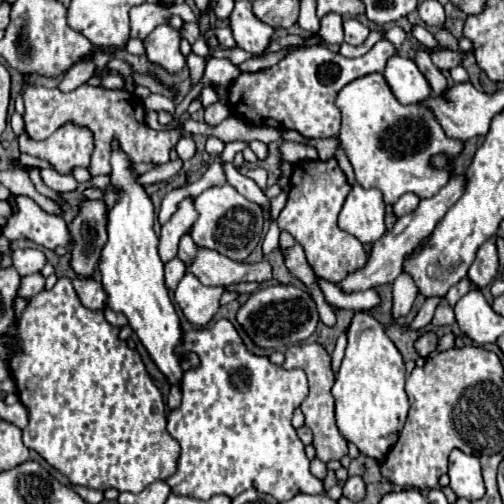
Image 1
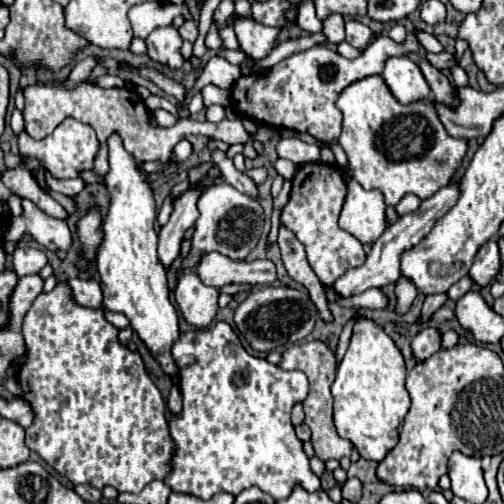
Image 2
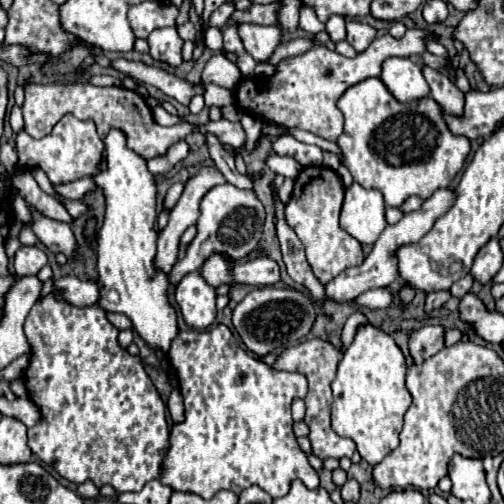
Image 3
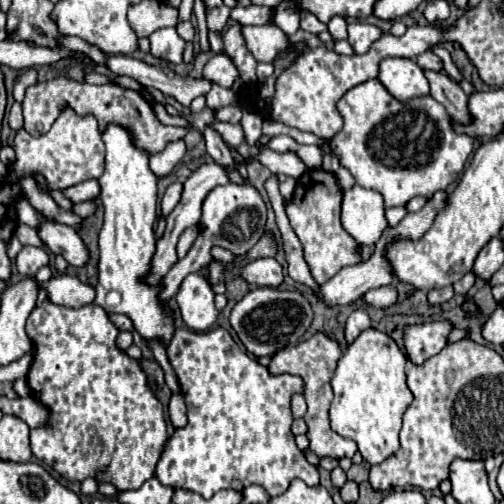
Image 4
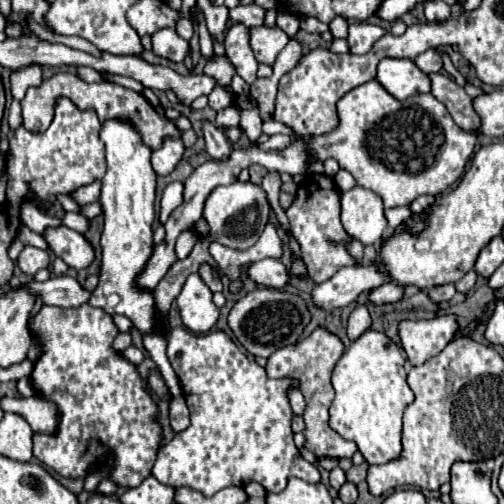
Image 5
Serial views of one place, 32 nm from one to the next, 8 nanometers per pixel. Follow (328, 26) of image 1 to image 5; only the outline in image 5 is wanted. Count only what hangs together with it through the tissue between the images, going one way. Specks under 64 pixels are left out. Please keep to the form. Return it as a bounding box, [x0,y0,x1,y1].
[330,16,348,38]

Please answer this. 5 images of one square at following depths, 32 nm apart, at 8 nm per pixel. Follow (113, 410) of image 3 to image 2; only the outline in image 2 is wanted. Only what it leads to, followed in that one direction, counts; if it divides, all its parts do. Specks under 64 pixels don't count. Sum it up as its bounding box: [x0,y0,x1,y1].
[18,280,176,492]

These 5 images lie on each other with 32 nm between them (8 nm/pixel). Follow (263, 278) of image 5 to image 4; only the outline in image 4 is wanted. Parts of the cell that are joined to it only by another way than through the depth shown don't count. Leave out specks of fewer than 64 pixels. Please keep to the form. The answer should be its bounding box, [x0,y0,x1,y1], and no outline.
[238,258,282,286]

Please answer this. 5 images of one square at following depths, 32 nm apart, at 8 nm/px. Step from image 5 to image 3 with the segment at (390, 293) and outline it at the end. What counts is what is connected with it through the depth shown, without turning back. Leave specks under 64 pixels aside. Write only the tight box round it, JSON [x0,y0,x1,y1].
[348,288,392,308]

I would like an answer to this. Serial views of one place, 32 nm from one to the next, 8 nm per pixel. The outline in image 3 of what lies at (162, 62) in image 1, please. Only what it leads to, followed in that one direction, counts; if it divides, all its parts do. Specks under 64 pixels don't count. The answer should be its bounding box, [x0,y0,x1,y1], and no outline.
[148,28,182,66]

